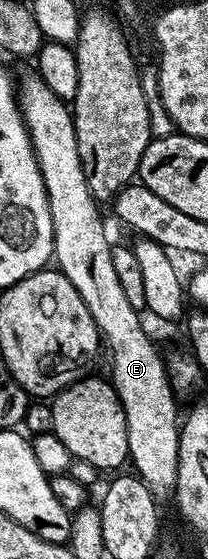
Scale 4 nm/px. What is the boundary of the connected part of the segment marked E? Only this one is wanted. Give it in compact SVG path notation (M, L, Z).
M31 72L17 82L17 101L23 123L35 149L35 159L41 168L45 192L49 200L49 225L55 237L53 262L77 288L89 316L93 316L102 341L111 349L109 381L115 387L125 412L127 453L134 473L150 486L156 495L170 495L175 489L179 463L179 432L181 410L175 407L177 395L167 378L164 355L151 343L143 331L140 311L125 300L125 291L117 281L111 255L112 239L107 239L103 227L100 203L89 192L81 156L77 152L77 136L73 110L49 89L38 72Z

